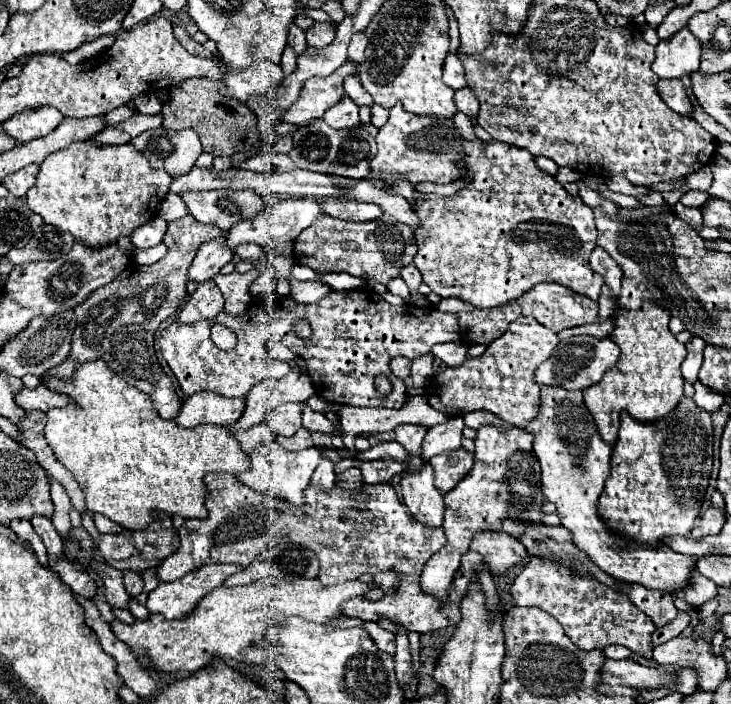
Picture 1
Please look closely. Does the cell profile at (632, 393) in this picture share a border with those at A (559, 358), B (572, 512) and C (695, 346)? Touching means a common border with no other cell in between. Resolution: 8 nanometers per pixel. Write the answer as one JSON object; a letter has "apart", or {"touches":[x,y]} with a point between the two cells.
{"A":{"touches":[610,368]},"B":{"touches":[594,421]},"C":{"touches":[682,362]}}

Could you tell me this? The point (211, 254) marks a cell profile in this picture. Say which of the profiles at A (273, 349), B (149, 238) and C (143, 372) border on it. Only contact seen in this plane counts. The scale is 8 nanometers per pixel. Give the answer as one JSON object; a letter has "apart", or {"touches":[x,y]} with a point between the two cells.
{"A":"apart","B":"apart","C":{"touches":[196,253]}}

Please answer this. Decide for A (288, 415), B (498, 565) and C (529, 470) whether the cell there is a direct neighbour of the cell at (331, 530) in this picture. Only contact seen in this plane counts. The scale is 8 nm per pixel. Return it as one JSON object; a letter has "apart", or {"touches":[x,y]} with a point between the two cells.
{"A":"apart","B":{"touches":[485,562]},"C":{"touches":[452,580]}}

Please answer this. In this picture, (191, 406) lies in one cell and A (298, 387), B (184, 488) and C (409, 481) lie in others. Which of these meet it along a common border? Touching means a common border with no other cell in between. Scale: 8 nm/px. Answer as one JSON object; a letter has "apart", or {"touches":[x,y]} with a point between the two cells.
{"A":{"touches":[240,414]},"B":{"touches":[199,425]},"C":"apart"}

